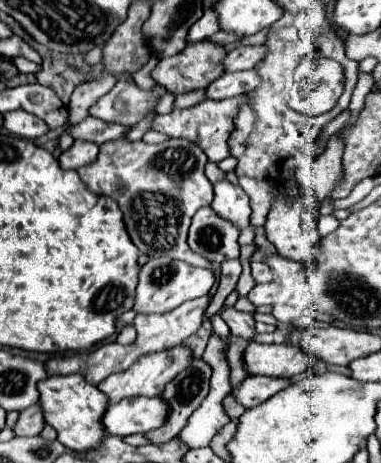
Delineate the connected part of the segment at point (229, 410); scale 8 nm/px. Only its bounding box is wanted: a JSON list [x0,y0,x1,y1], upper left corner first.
[223,391,245,421]

